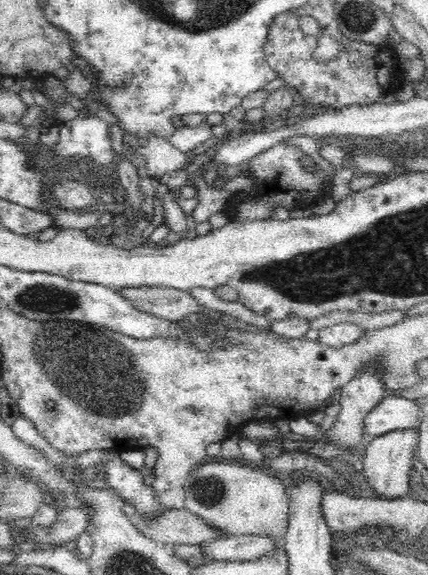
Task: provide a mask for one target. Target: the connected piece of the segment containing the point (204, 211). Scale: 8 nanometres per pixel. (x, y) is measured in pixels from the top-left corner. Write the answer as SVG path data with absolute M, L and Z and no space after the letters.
M214 159L205 162L200 170L197 171L196 177L191 178L192 184L197 189L197 198L199 200L197 206L191 213L196 223L208 221L213 214L223 211L233 196L227 190L213 188L207 183L205 174L208 168L217 169L217 162Z

